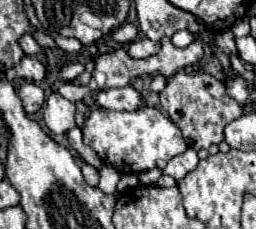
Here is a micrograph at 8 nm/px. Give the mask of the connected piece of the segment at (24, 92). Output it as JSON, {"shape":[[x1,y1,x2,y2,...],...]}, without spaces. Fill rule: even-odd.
{"shape":[[24,82,24,84,20,86,20,90,18,90,18,96,22,98,24,110,26,110,28,114,36,114,36,112,42,108,44,100,46,100,42,88,40,88,38,84,34,84,34,82]]}

